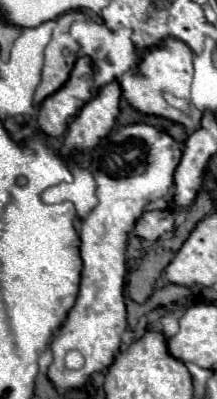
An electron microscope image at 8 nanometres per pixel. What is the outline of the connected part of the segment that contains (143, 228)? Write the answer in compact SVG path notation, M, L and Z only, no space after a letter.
M171 208L151 210L141 216L141 222L135 226L135 234L145 240L159 240L163 234L175 230L175 212Z

